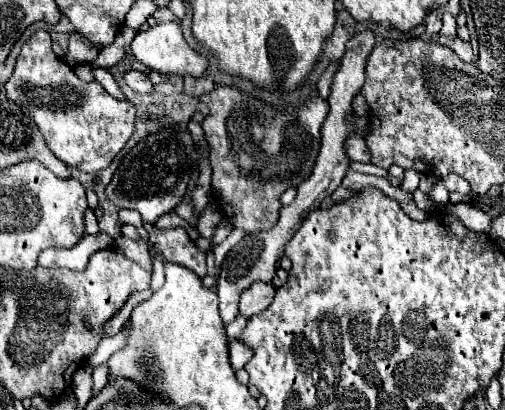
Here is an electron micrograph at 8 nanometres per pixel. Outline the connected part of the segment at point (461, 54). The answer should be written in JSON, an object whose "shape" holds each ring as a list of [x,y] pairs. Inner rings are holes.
{"shape":[[[440,34],[440,36],[436,38],[436,42],[442,44],[442,46],[448,46],[450,50],[454,50],[460,60],[464,60],[464,62],[474,62],[474,54],[472,54],[470,42],[464,42],[464,40],[460,40],[460,38],[448,38],[448,36],[444,36],[444,34]]]}

